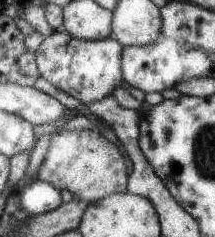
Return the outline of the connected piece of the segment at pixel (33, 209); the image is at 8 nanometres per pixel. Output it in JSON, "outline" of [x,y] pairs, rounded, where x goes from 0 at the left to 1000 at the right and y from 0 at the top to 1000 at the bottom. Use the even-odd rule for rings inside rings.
{"outline":[[[167,751],[121,772],[88,819],[98,823],[98,869],[140,911],[251,890],[298,857],[288,814],[265,789]]]}

